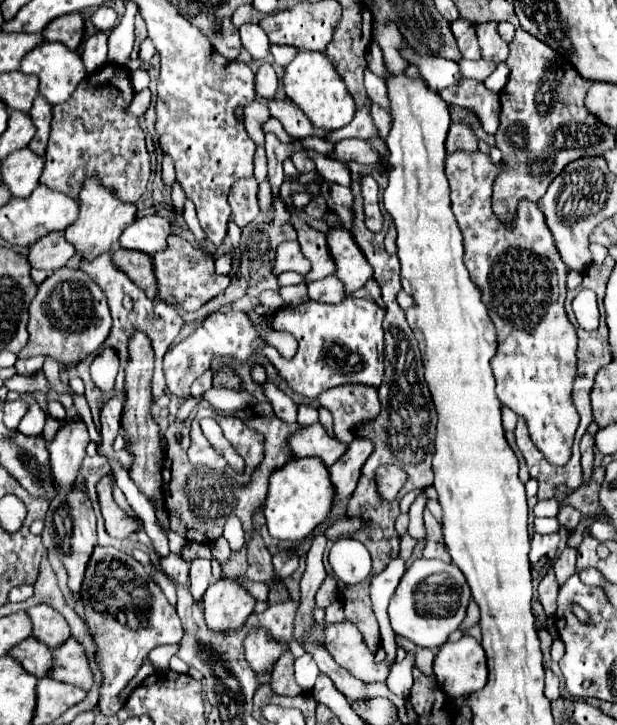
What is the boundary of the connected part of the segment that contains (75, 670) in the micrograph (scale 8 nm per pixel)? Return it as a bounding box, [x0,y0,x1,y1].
[50,637,94,691]

